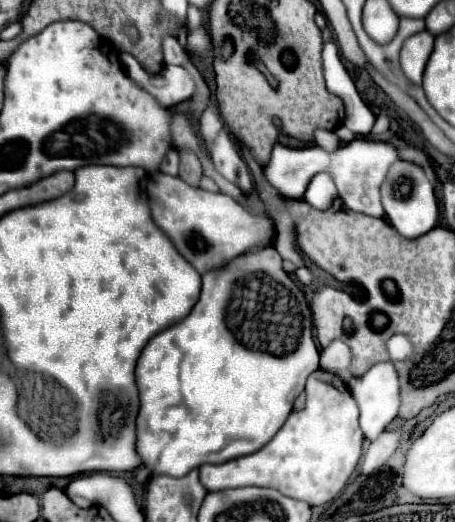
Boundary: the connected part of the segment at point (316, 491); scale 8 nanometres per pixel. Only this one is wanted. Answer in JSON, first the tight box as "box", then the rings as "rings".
{"box":[200,369,364,505],"rings":[[[322,369],[308,377],[304,393],[304,409],[290,413],[282,429],[260,451],[222,465],[202,465],[200,481],[204,489],[222,491],[256,485],[274,487],[282,495],[306,501],[308,505],[332,501],[344,489],[362,455],[364,435],[358,425],[358,407],[344,381]]]}

